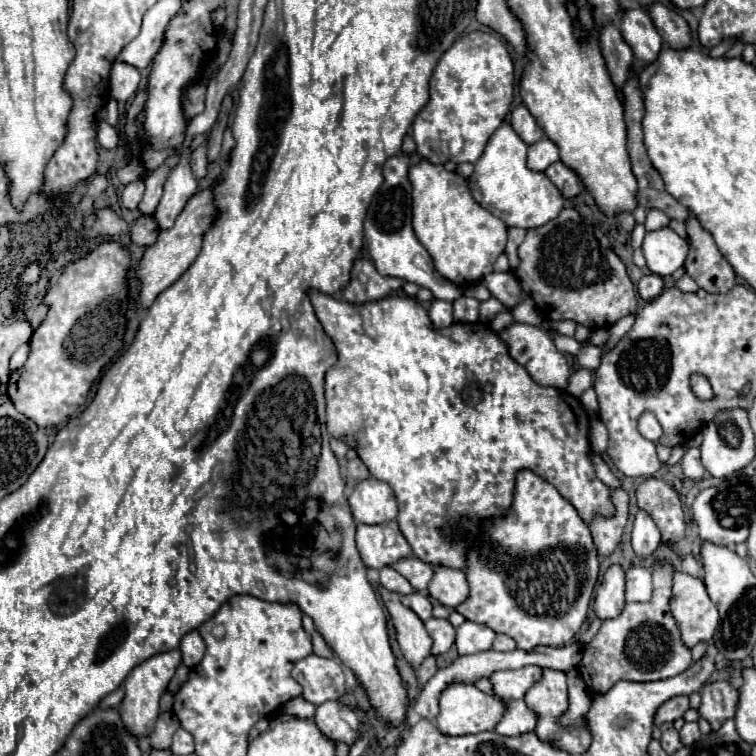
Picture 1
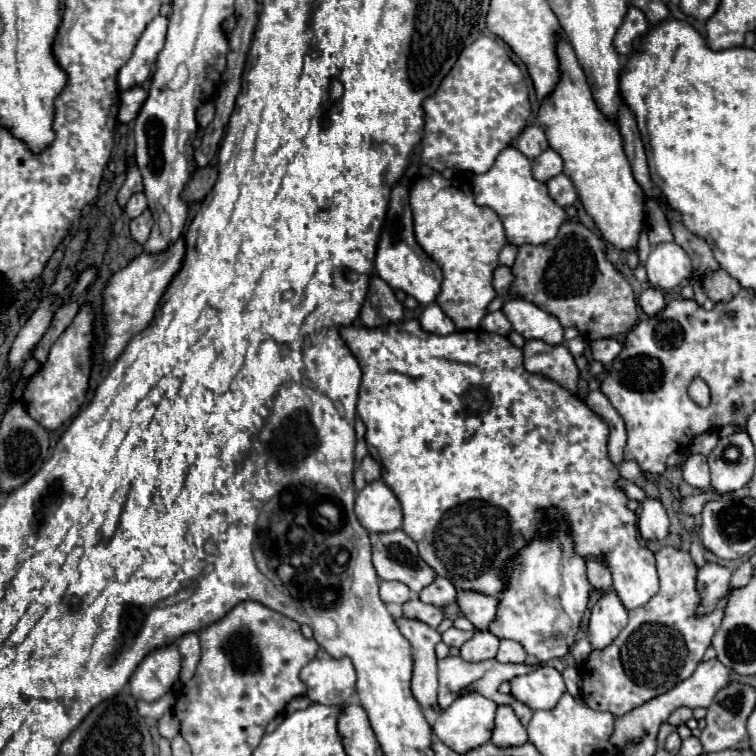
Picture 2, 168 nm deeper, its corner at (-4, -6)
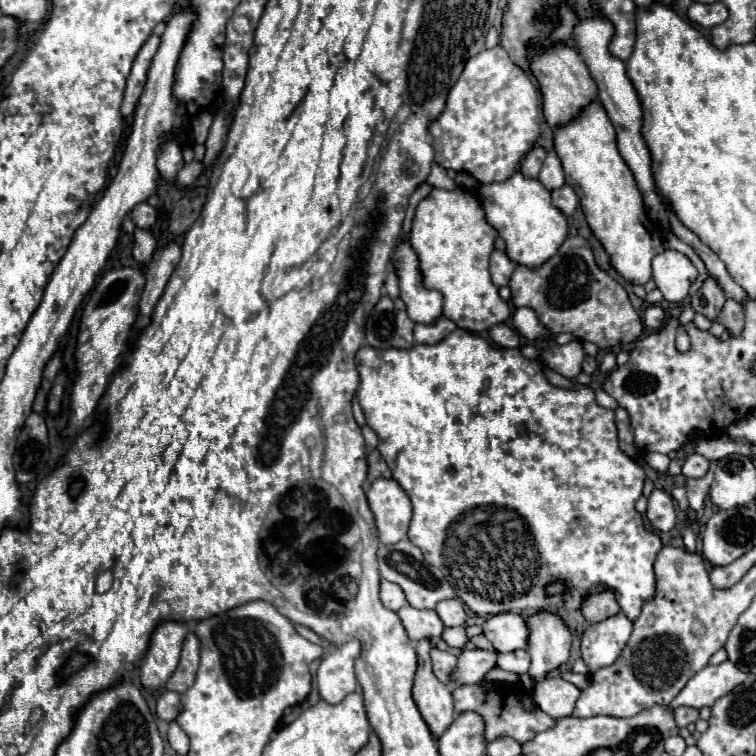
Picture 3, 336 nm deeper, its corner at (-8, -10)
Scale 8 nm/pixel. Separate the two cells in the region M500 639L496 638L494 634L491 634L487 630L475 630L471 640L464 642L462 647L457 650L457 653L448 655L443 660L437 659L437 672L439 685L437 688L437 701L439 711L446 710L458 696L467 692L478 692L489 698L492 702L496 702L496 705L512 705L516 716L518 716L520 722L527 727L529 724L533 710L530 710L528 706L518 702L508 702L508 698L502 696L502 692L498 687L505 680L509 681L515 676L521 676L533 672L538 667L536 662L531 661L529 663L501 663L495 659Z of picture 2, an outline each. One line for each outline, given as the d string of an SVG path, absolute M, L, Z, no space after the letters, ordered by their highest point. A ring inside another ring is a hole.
M475 630L471 640L464 642L457 650L467 662L482 662L495 659L500 639L496 638L487 630Z
M452 653L443 660L437 659L439 680L437 701L439 711L446 710L446 708L448 708L452 702L462 694L467 692L478 692L479 694L482 694L482 696L485 696L485 698L492 700L492 702L496 702L496 705L512 705L512 708L514 708L514 712L516 712L516 716L518 716L520 722L527 727L527 724L529 724L532 718L533 710L530 710L528 706L518 702L508 702L508 698L504 698L504 696L502 696L502 692L499 691L498 687L505 680L509 681L512 680L512 678L515 678L515 676L521 676L523 674L533 672L537 667L538 664L534 661L519 664L501 663L496 659L484 660L482 662L467 662L457 653Z

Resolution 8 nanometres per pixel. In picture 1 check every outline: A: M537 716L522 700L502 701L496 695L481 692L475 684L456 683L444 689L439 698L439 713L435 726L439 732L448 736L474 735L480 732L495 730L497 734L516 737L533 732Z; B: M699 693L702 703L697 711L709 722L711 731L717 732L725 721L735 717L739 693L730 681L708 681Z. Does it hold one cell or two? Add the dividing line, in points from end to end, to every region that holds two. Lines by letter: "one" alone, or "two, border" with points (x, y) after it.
A: two, border (505, 701), (503, 713), (495, 724), (494, 729)
B: one

